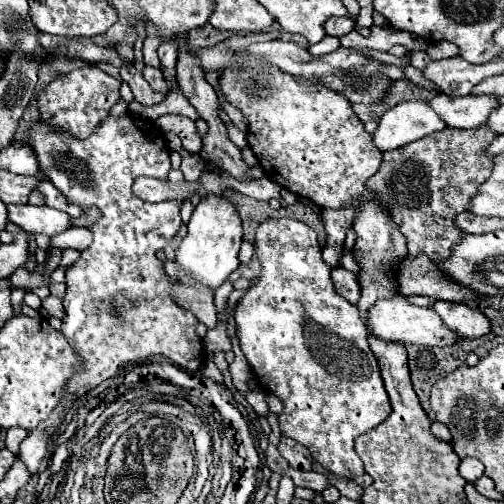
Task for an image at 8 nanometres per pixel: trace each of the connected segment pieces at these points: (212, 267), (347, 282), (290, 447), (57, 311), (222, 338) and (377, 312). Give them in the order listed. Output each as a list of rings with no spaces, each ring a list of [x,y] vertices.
[[[209,196],[209,198],[201,198],[201,202],[195,206],[187,228],[189,228],[189,232],[177,248],[175,262],[187,272],[187,276],[191,280],[203,284],[205,288],[209,288],[213,292],[239,266],[237,254],[239,254],[239,246],[241,246],[241,238],[243,238],[241,218],[239,218],[235,206],[227,198]]]
[[[337,266],[337,268],[331,270],[331,278],[333,278],[335,290],[345,300],[349,300],[351,304],[357,304],[359,302],[359,298],[361,298],[361,284],[357,280],[357,274],[345,270],[343,266]]]
[[[281,434],[281,440],[279,440],[279,452],[281,452],[281,456],[293,466],[293,468],[297,468],[297,470],[311,470],[311,462],[313,462],[313,458],[311,458],[311,454],[309,454],[309,450],[305,448],[305,446],[301,446],[297,440],[291,440],[291,438],[287,438],[285,434]]]
[[[53,296],[45,298],[45,300],[43,300],[43,308],[45,308],[51,316],[55,316],[55,318],[63,318],[63,304],[61,304],[59,298],[53,298]]]
[[[225,308],[225,312],[219,316],[219,326],[213,328],[213,330],[207,330],[207,336],[203,338],[205,346],[207,346],[211,352],[215,352],[215,348],[217,348],[217,350],[223,350],[223,352],[231,350],[231,340],[229,340],[227,332],[225,332],[225,320],[227,320],[227,316],[229,316],[229,312],[227,312],[227,308]]]
[[[401,294],[393,298],[383,298],[375,302],[367,312],[367,328],[373,336],[385,342],[399,342],[399,344],[421,344],[421,346],[447,346],[453,344],[459,336],[445,328],[433,308],[421,308],[409,304],[409,300]]]

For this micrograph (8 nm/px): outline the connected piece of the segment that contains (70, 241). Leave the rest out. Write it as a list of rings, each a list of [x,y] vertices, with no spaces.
[[[69,228],[61,234],[57,234],[55,240],[51,240],[51,246],[77,248],[77,250],[83,250],[89,244],[91,244],[91,232],[87,228]]]

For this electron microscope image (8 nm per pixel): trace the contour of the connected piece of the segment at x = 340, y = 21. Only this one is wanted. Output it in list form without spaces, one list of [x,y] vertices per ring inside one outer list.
[[[337,16],[329,18],[325,22],[325,32],[329,36],[343,36],[343,34],[347,34],[349,32],[349,18],[337,18]]]

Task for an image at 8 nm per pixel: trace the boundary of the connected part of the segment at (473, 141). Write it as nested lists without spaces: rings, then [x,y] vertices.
[[[487,126],[475,130],[445,128],[397,150],[383,152],[381,168],[367,180],[367,186],[391,210],[391,218],[407,238],[409,254],[423,252],[433,262],[449,256],[463,234],[453,224],[453,216],[471,208],[471,198],[491,174],[493,160],[487,156],[487,146],[493,138],[495,132]]]

